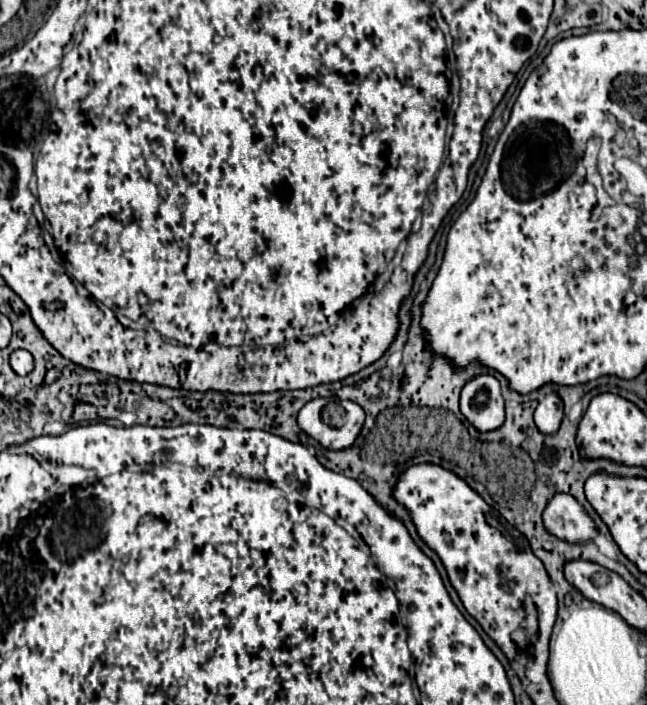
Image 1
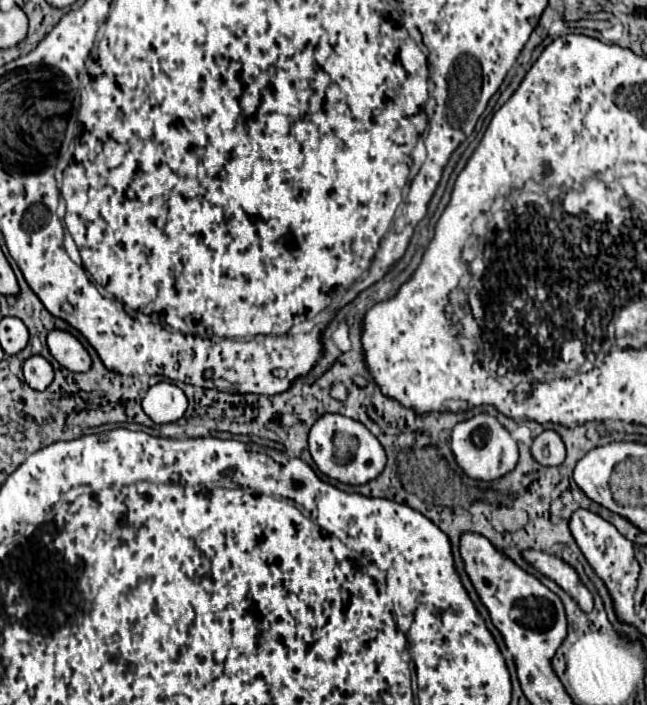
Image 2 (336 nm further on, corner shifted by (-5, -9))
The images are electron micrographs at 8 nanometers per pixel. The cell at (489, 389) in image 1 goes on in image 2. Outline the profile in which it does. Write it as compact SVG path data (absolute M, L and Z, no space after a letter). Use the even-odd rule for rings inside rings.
M476 414L468 420L462 420L452 430L452 452L456 462L464 468L464 472L474 480L496 480L510 470L514 470L518 462L518 448L516 440L510 432L490 414Z

